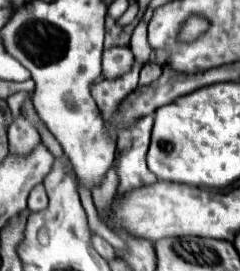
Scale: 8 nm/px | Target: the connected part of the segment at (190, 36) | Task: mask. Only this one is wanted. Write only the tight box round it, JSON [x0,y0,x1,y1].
[179,16,207,42]

